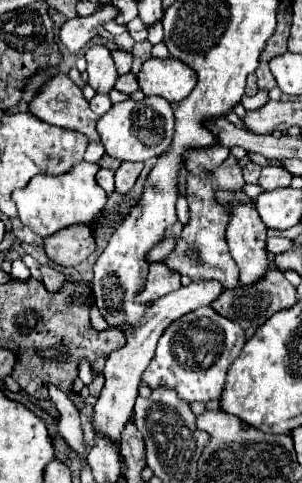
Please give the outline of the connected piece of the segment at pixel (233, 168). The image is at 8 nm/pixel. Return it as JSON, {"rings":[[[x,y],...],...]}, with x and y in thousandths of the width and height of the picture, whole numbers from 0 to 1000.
{"rings":[[[755,323],[722,348],[709,348],[709,356],[682,356],[682,364],[642,364],[642,360],[623,360],[616,364],[616,414],[623,414],[623,431],[629,431],[629,455],[616,460],[603,484],[589,489],[589,505],[576,513],[576,522],[563,522],[563,530],[550,538],[536,538],[556,555],[570,555],[576,563],[589,563],[596,571],[623,571],[636,584],[656,584],[656,580],[722,580],[742,588],[742,596],[775,596],[788,592],[788,551],[775,547],[762,522],[755,522],[755,505],[748,505],[748,464],[762,455],[762,439],[748,431],[762,431],[768,422],[755,427],[728,427],[715,414],[709,414],[709,398],[715,393],[801,393],[808,385],[808,373],[801,373],[801,344],[788,340],[788,331],[775,323]]]}

